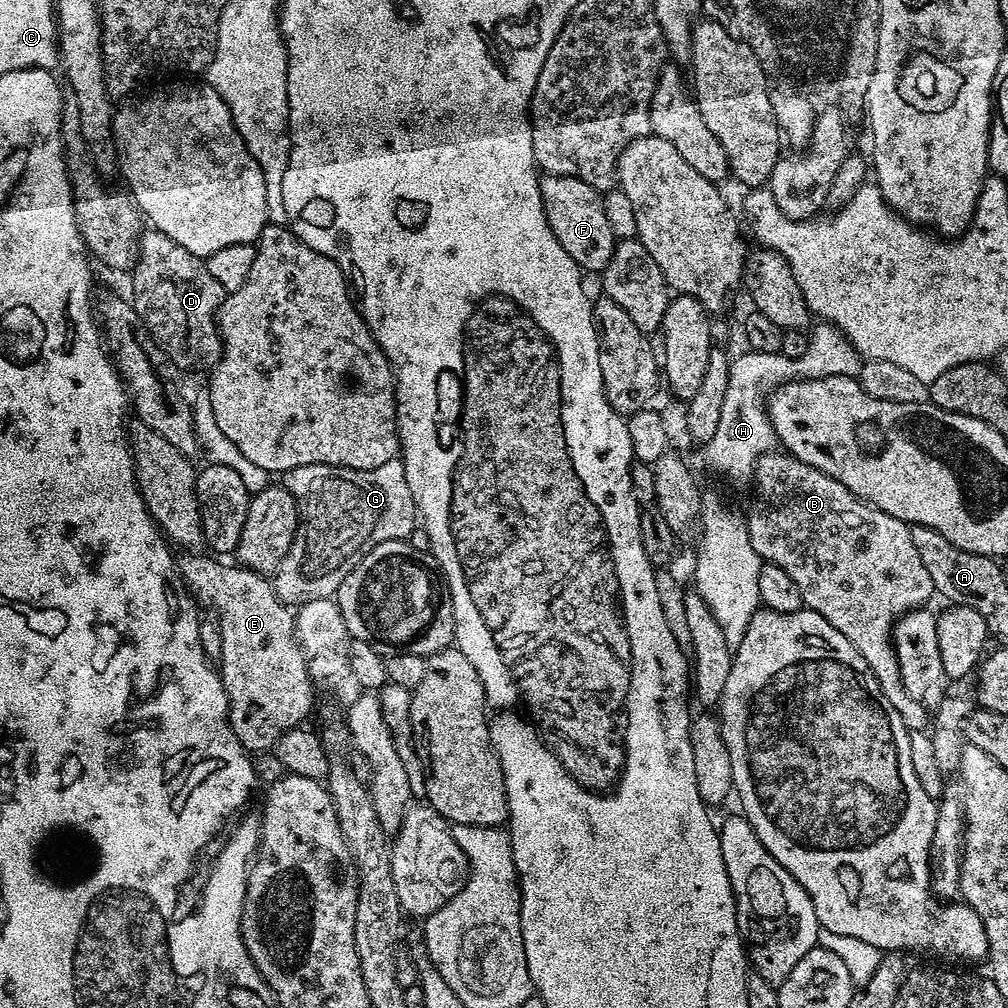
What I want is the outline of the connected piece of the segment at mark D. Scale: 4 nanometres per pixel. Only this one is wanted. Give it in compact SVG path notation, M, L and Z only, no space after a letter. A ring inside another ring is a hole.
M144 230L140 233L140 249L131 276L130 299L136 305L140 321L173 364L181 370L189 368L192 374L204 374L215 368L224 352L216 313L226 293L211 276L207 263L190 254L186 246L178 246L174 238L155 230Z

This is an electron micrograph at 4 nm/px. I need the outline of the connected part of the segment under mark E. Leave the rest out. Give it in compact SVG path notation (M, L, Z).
M184 554L184 557L179 557L178 571L181 580L184 582L184 587L188 589L193 600L201 609L213 608L217 612L215 615L218 617L218 623L220 625L220 637L222 638L221 656L218 661L218 671L220 673L220 680L224 683L224 689L228 695L228 725L234 730L234 734L238 738L238 742L243 746L244 751L249 754L255 754L255 752L264 752L275 747L278 738L283 732L288 732L291 728L301 727L305 723L304 720L308 715L310 717L314 712L314 703L312 704L312 692L314 693L314 685L312 679L308 674L308 664L304 660L304 656L300 652L300 645L296 642L296 621L293 613L290 611L289 605L283 604L278 598L273 581L267 576L260 576L256 572L251 572L249 568L242 568L239 566L233 566L231 563L219 564L216 559L211 555L200 556L202 554Z

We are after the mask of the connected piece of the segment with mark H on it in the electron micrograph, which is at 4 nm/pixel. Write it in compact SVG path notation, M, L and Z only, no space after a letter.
M827 322L815 325L814 335L809 339L808 349L802 358L791 360L779 354L744 350L740 357L732 360L730 382L726 382L726 398L722 401L722 419L718 421L718 431L708 439L706 445L713 470L732 480L739 476L751 477L758 457L777 447L776 432L772 429L765 400L766 394L772 389L792 380L821 380L827 376L856 378L864 363L855 346Z

